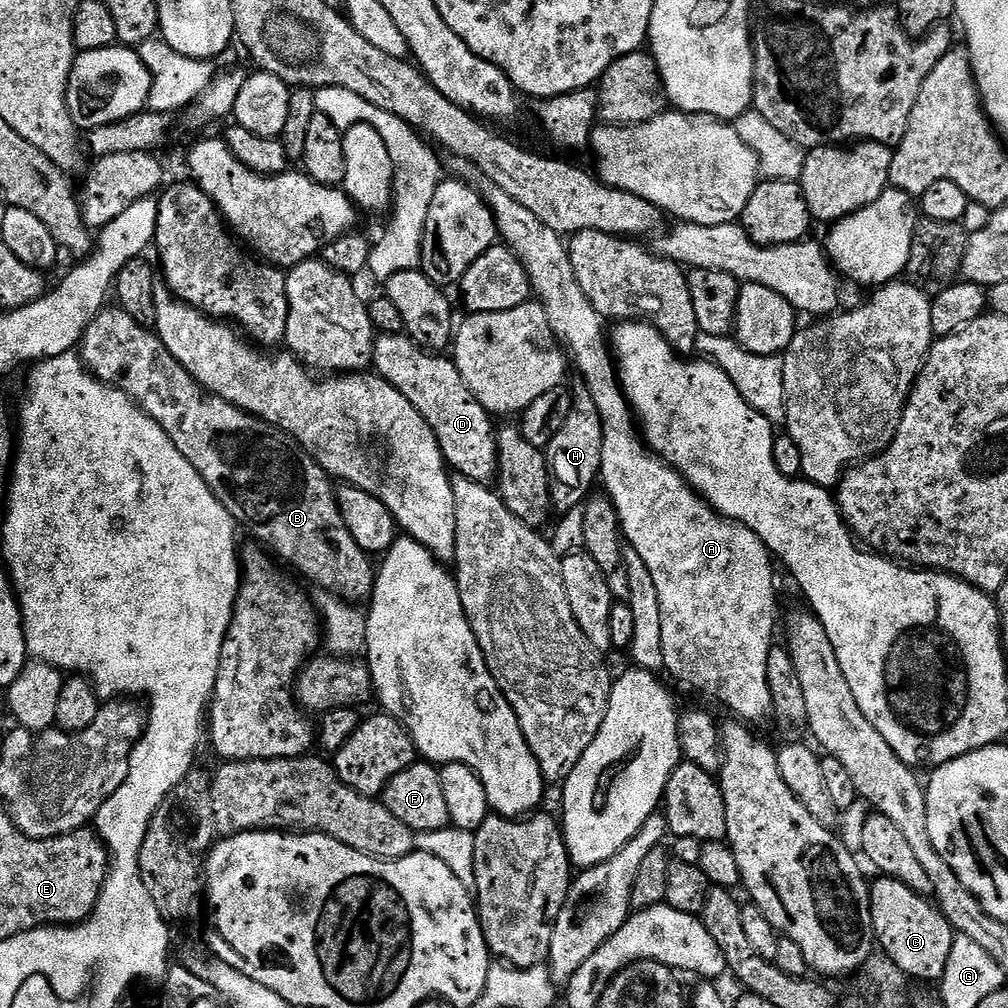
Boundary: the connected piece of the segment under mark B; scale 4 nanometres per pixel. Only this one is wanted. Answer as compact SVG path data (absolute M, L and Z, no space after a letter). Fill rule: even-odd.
M105 306L96 315L94 320L90 322L90 326L84 331L83 340L78 345L78 355L84 361L85 368L93 376L98 377L103 384L111 384L114 388L121 388L147 416L154 418L154 422L158 422L158 426L162 426L162 430L166 430L170 442L174 442L174 446L178 446L178 450L182 450L182 456L186 458L186 462L190 462L190 466L194 466L194 470L198 470L198 474L204 479L206 486L218 498L218 502L222 502L222 506L226 506L226 510L236 520L237 525L244 527L245 524L261 540L257 540L261 545L271 549L281 561L284 559L286 563L293 564L302 575L309 576L318 587L324 588L320 590L323 590L325 593L331 594L345 602L367 601L371 597L376 586L377 573L373 557L369 553L364 552L362 546L358 546L358 542L354 540L354 534L350 532L340 513L338 492L335 487L332 489L333 481L328 473L322 470L322 466L318 466L316 459L305 448L301 448L295 440L289 438L285 432L278 430L273 424L268 424L265 420L259 420L258 417L251 416L250 413L244 412L241 408L234 407L230 402L212 395L211 392L204 391L200 387L199 382L180 365L178 358L174 358L174 354L170 354L170 350L166 350L166 346L162 346L162 342L156 337L153 329L144 328L138 322L134 322L134 318L130 318L130 314L123 312L119 306Z

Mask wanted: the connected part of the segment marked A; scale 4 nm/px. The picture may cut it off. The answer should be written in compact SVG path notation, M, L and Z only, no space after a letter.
M485 183L483 187L482 195L496 220L499 239L522 262L528 281L532 283L535 299L546 310L546 318L550 318L550 330L554 330L567 355L576 359L579 379L590 390L594 406L598 406L598 414L602 418L599 483L602 488L604 484L603 491L618 510L625 541L646 562L654 580L661 606L663 671L669 672L678 683L721 700L730 711L741 716L737 716L741 721L764 720L767 716L769 719L774 712L774 684L768 681L768 659L772 656L772 635L776 632L776 576L772 573L772 553L754 530L739 524L737 520L726 519L711 508L703 496L693 490L676 473L676 469L660 459L638 435L634 413L620 386L606 328L604 332L606 320L590 304L590 299L586 298L578 284L574 266L568 257L565 237L538 222L538 218L534 218L522 202L516 202L510 194L506 194L506 190L490 183Z

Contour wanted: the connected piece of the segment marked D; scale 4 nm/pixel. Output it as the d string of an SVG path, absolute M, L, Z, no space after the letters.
M407 335L375 337L372 350L375 375L381 376L394 390L406 394L406 399L418 409L418 414L430 422L438 446L442 446L444 461L453 473L470 478L479 484L491 485L497 479L500 463L496 447L497 429L492 428L493 417L470 394L470 386L462 382L455 359L425 350L409 340Z

